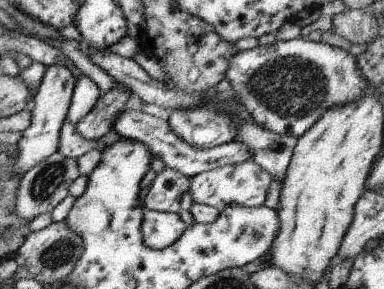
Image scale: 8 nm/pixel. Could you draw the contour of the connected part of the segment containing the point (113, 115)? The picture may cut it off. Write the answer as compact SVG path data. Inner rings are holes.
M121 82L100 96L95 108L78 123L76 131L84 139L96 141L114 129L117 117L124 111L132 95L131 89Z

